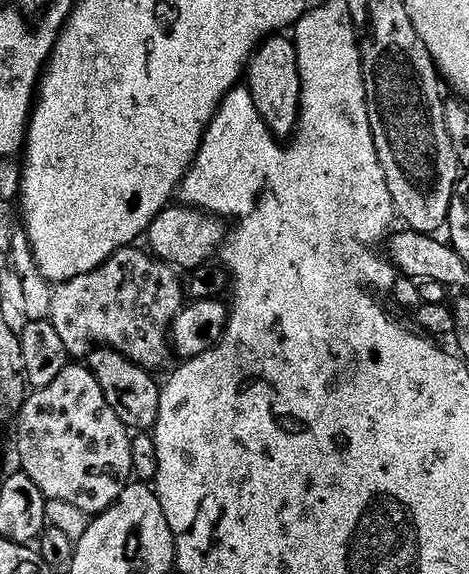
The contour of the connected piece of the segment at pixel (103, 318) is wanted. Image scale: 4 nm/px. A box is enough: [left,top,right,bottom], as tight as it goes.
[49,245,185,373]

